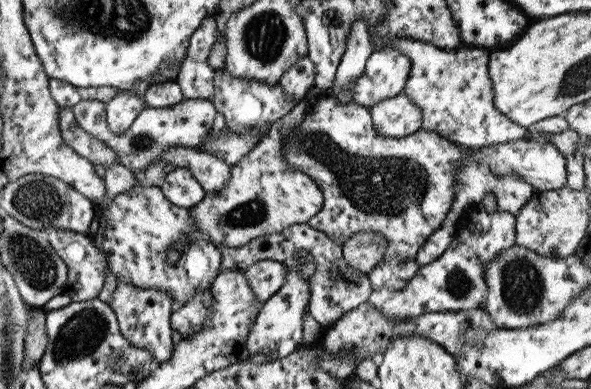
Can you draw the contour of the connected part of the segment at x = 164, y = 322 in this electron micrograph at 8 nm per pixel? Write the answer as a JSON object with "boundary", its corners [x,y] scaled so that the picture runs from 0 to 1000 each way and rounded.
{"boundary":[[[201,715],[198,717],[198,743],[183,781],[195,802],[206,864],[222,887],[255,905],[262,915],[259,925],[266,931],[266,938],[276,936],[289,920],[294,887],[289,879],[288,820],[298,784],[286,753],[266,748],[266,743],[235,743],[235,738],[225,738]]]}

